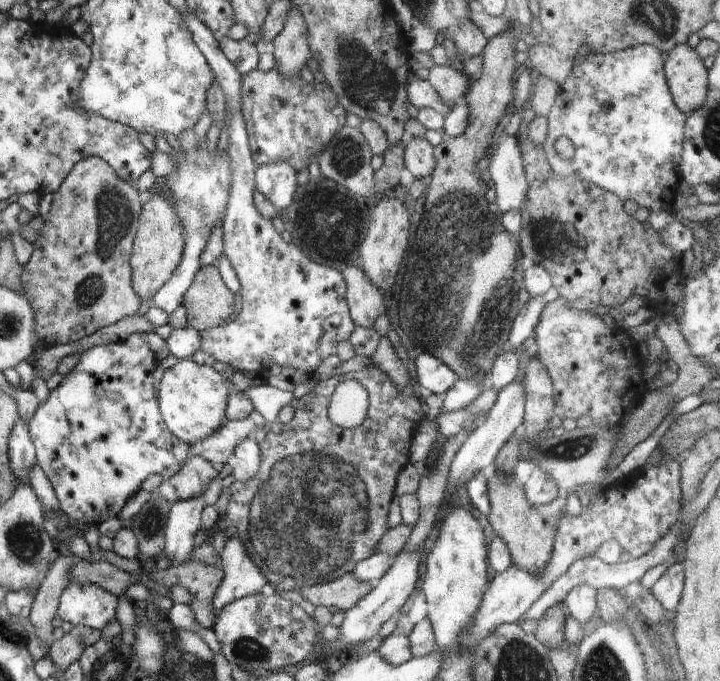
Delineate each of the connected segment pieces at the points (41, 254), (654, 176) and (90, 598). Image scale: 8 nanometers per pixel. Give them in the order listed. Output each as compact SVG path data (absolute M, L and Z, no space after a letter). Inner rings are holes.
M88 157L72 167L54 194L51 210L43 217L41 233L20 276L23 293L35 312L35 336L46 346L76 343L98 329L138 314L141 298L131 283L129 261L144 198L136 187L116 175L101 158Z
M638 45L613 53L603 53L600 51L590 52L588 55L575 56L570 74L566 76L561 84L561 90L556 95L554 104L547 114L548 132L543 149L547 156L548 164L554 174L566 176L570 173L578 173L579 177L590 181L591 184L599 186L601 189L614 193L624 202L626 200L634 200L640 207L644 206L649 211L671 211L674 204L674 198L678 194L678 184L682 180L679 173L679 162L681 159L681 150L683 147L684 133L683 128L687 121L688 115L684 114L673 101L672 93L670 92L667 80L665 79L665 55L657 48L650 45ZM560 136L568 138L575 146L575 156L571 161L562 159L556 149L554 143Z
M72 581L62 592L57 620L102 630L116 616L118 597L101 586Z

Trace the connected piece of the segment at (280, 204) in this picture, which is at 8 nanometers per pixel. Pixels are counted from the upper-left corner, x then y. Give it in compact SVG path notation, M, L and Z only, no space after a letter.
M288 162L258 165L255 170L255 188L280 211L292 204L292 196L300 189L297 173Z

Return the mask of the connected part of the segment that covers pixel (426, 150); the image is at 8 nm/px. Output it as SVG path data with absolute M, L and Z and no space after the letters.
M424 137L406 138L403 159L416 179L428 178L436 166L433 146Z

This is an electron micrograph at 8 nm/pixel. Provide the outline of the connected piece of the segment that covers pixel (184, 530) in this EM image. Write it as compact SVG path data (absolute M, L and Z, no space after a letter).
M216 478L209 480L201 495L197 497L175 502L168 513L166 528L165 528L165 545L163 552L166 552L166 557L170 564L182 564L189 558L191 550L194 548L194 538L196 532L201 529L201 512L206 506L214 507L223 488L221 487L221 479Z

